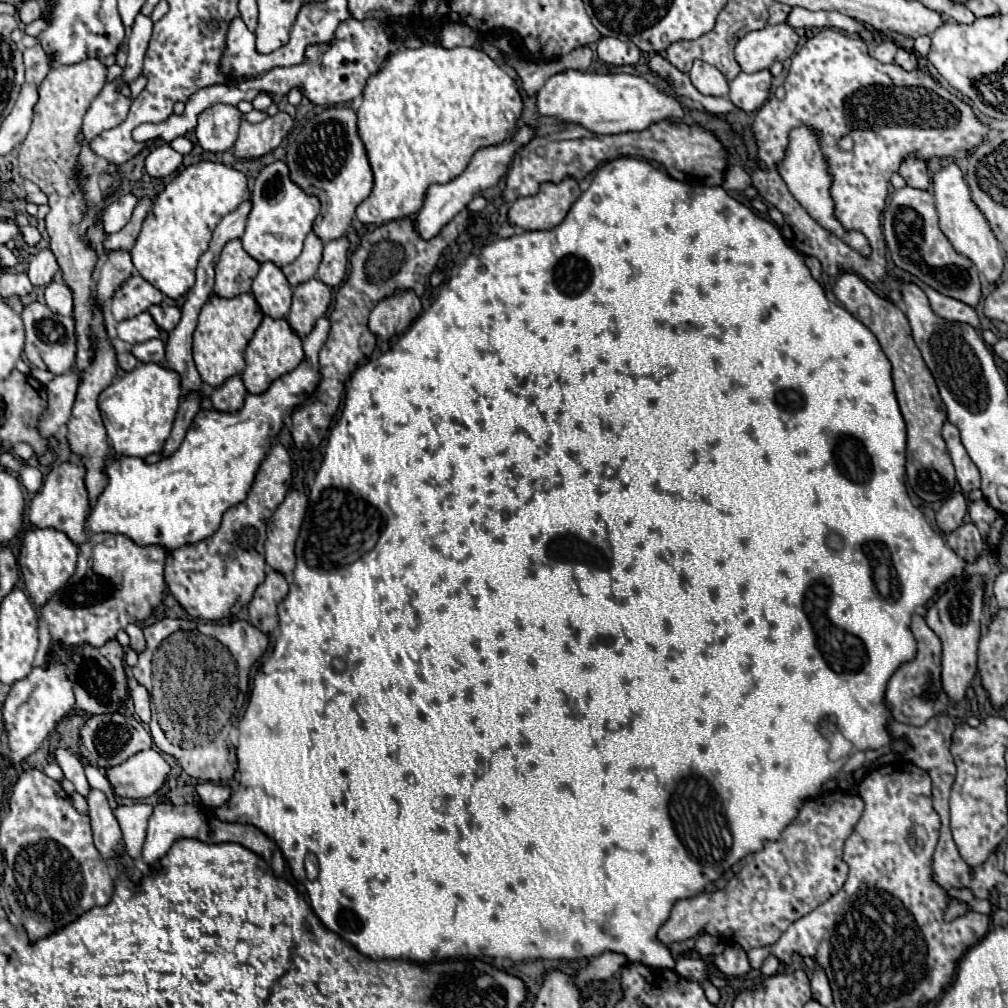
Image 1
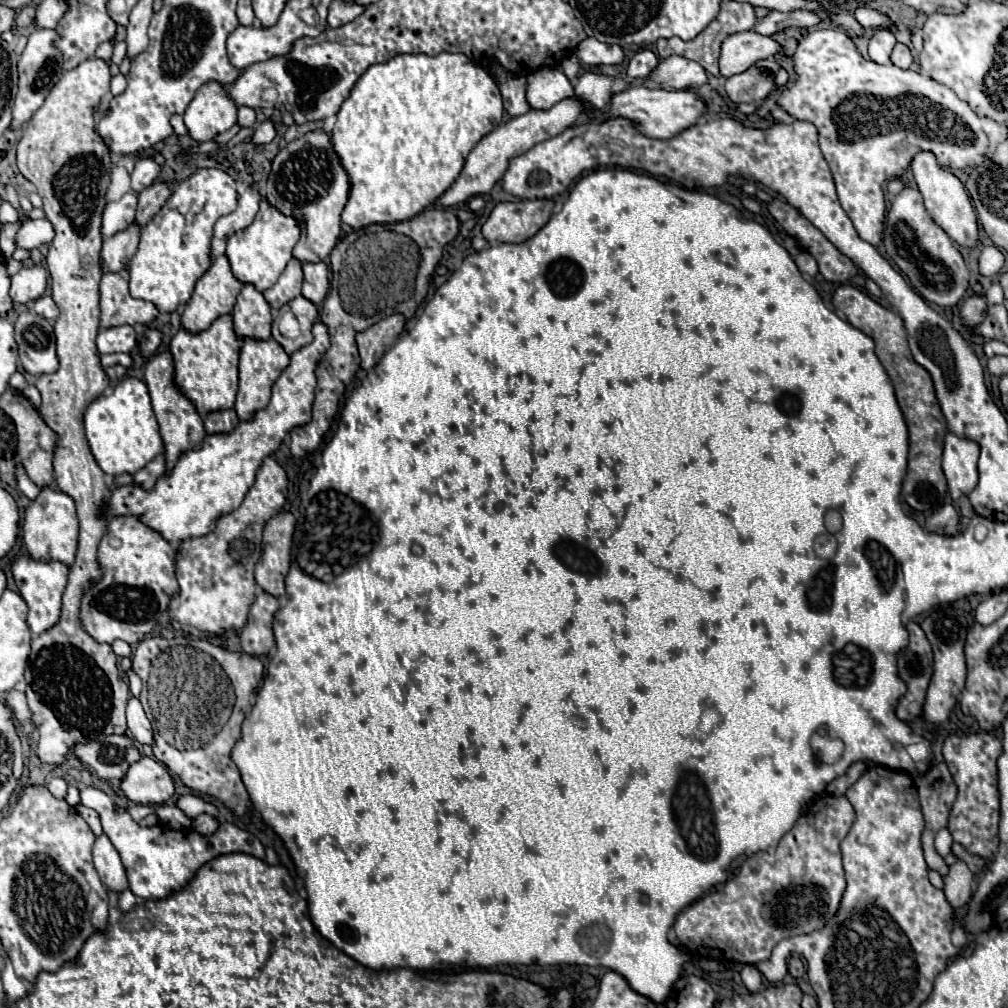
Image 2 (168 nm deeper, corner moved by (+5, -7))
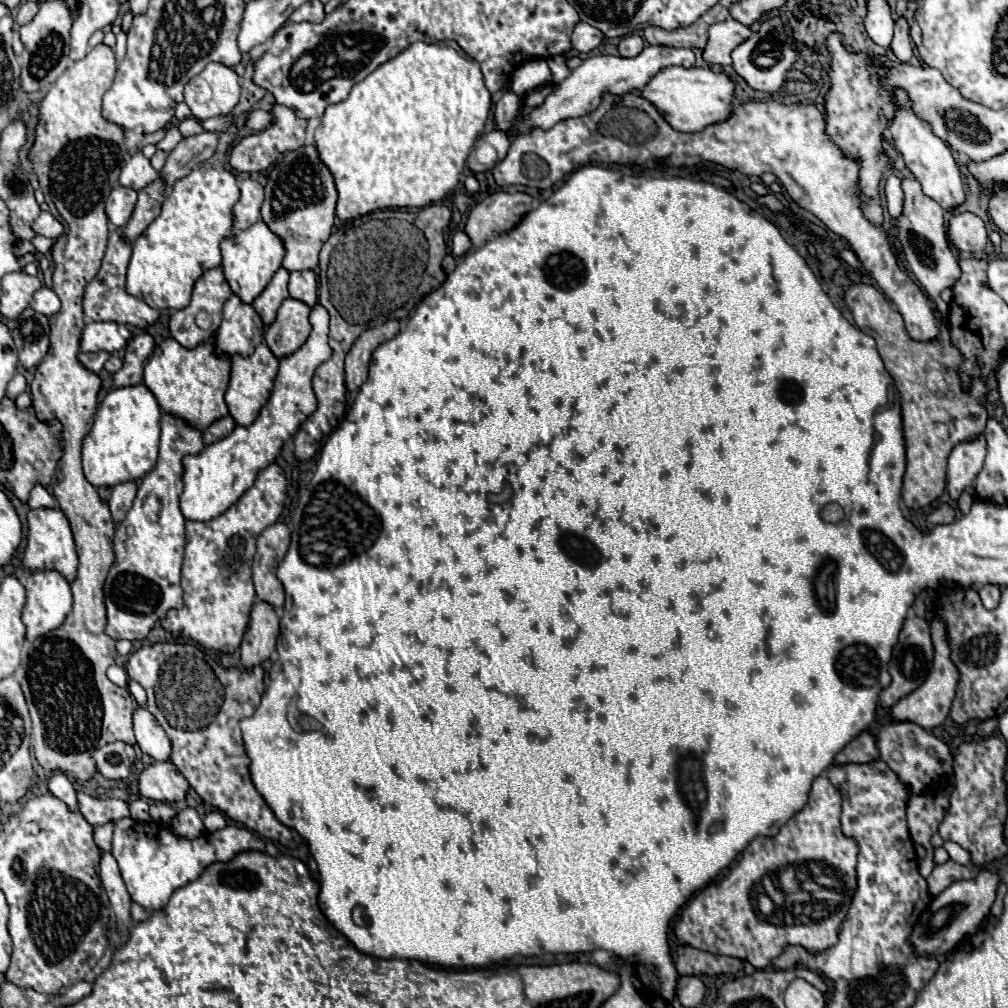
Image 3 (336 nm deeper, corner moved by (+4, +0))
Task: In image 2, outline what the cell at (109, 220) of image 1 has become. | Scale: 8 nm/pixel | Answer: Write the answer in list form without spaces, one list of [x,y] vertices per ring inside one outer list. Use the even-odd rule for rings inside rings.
[[[125,194],[119,202],[109,202],[103,210],[101,234],[105,238],[109,238],[109,236],[115,236],[117,232],[127,230],[133,224],[135,208],[137,208],[137,196],[135,194]]]

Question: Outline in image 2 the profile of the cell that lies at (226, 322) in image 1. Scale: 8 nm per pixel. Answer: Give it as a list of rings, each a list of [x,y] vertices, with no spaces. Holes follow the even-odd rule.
[[[231,314],[219,316],[203,332],[193,334],[181,328],[173,336],[169,350],[175,358],[175,384],[187,398],[191,398],[201,416],[205,416],[211,410],[223,410],[223,406],[233,406],[237,394],[237,364],[241,346],[243,340],[235,334]]]

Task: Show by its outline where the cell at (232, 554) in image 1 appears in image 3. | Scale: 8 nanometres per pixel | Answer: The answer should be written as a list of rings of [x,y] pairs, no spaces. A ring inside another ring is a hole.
[[[272,463],[264,471],[260,471],[254,487],[250,487],[230,509],[210,521],[186,521],[186,551],[182,565],[182,591],[184,591],[184,607],[168,611],[162,621],[164,631],[172,633],[180,639],[192,639],[204,650],[234,653],[244,637],[244,631],[250,621],[250,609],[256,601],[254,585],[252,585],[252,559],[256,553],[256,537],[258,531],[276,523],[286,499],[286,477],[282,469]]]

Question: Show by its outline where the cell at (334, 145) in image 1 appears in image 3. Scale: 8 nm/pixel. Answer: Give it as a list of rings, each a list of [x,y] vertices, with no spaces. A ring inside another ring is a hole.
[[[314,145],[290,151],[270,171],[268,183],[264,187],[262,221],[284,245],[286,255],[282,267],[286,271],[316,269],[320,247],[326,243],[334,227],[336,199],[338,193],[334,187],[332,173],[324,167],[324,163],[320,163]]]

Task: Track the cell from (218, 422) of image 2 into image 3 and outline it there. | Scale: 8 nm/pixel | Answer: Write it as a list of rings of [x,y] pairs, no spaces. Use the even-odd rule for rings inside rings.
[[[228,415],[228,417],[222,417],[218,421],[214,421],[208,429],[204,429],[202,433],[202,439],[204,439],[204,445],[210,445],[210,443],[216,443],[220,441],[222,437],[230,435],[234,429],[234,419]]]

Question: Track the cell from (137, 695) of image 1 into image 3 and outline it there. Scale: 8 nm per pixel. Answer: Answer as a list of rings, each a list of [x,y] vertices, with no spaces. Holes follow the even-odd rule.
[[[140,707],[134,711],[134,731],[136,731],[136,741],[142,753],[150,755],[154,761],[170,759],[172,743],[150,711]]]

